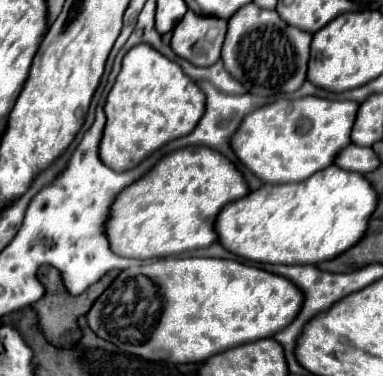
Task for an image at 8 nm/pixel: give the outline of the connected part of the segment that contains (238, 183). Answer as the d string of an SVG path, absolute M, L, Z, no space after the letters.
M188 146L164 156L142 180L130 186L114 200L110 246L120 256L142 260L176 256L216 244L214 226L222 206L250 194L250 186L236 164L206 146Z

